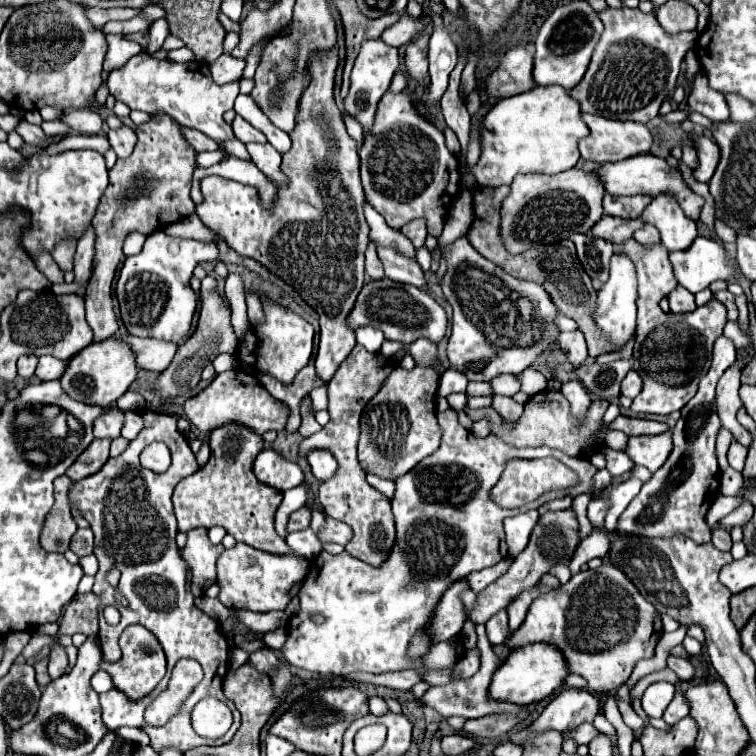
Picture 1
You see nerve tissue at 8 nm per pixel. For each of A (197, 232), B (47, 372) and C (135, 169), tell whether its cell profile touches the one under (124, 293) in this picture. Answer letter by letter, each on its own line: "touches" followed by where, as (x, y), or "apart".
A: touches (186, 238)
B: apart
C: touches (154, 231)

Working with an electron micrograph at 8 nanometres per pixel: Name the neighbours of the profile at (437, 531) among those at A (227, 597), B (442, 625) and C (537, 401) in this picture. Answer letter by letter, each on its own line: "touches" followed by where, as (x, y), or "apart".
A: touches (307, 571)
B: touches (440, 597)
C: touches (537, 446)

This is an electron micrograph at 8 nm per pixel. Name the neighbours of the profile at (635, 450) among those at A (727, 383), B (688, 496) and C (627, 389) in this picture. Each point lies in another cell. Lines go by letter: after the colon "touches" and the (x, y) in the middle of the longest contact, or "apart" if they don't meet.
A: apart
B: touches (669, 454)
C: apart

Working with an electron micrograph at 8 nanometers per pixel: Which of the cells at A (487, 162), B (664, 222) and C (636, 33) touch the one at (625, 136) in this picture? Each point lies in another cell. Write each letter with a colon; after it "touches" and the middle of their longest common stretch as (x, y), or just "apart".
A: touches (585, 136)
B: apart
C: touches (614, 119)

